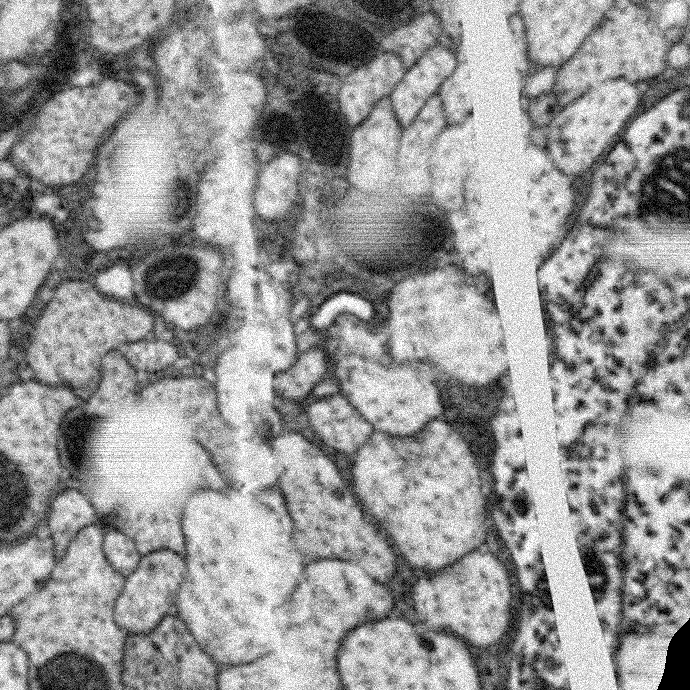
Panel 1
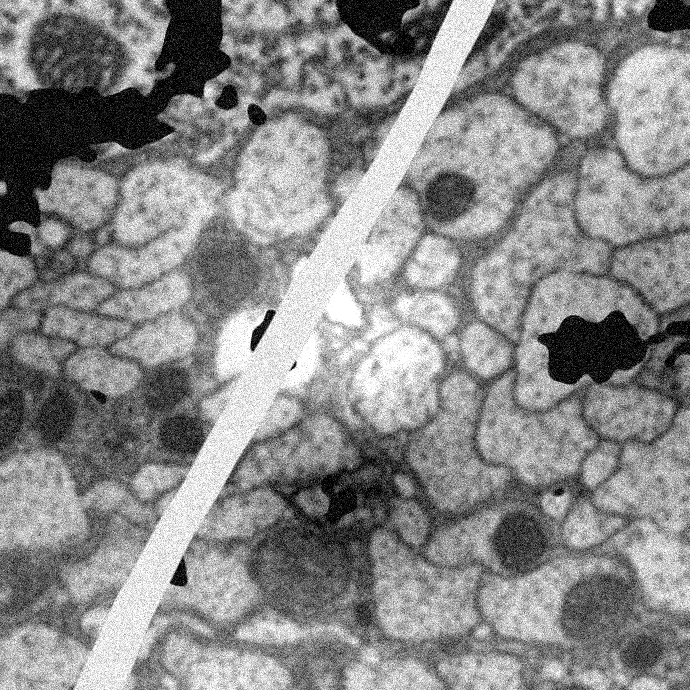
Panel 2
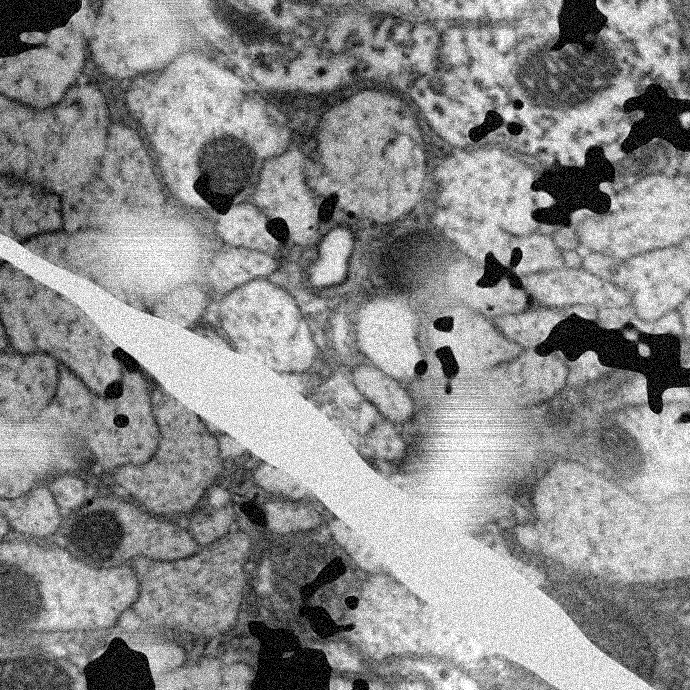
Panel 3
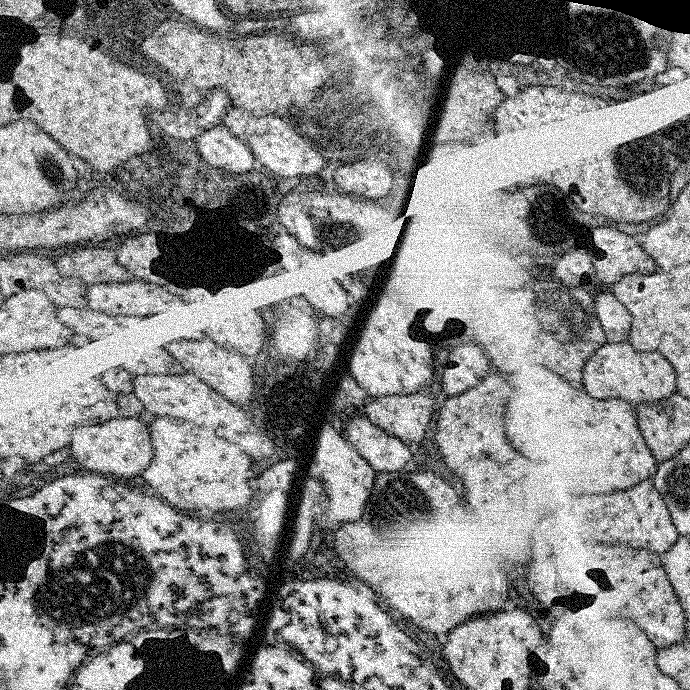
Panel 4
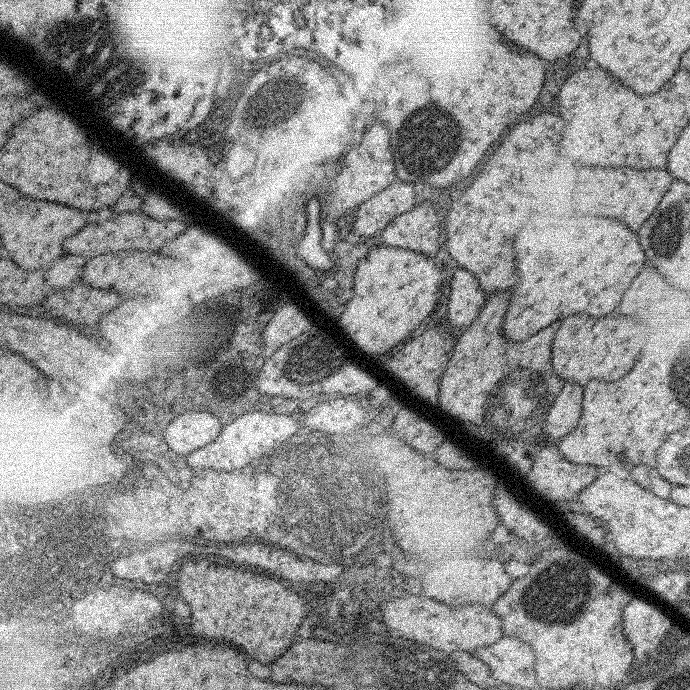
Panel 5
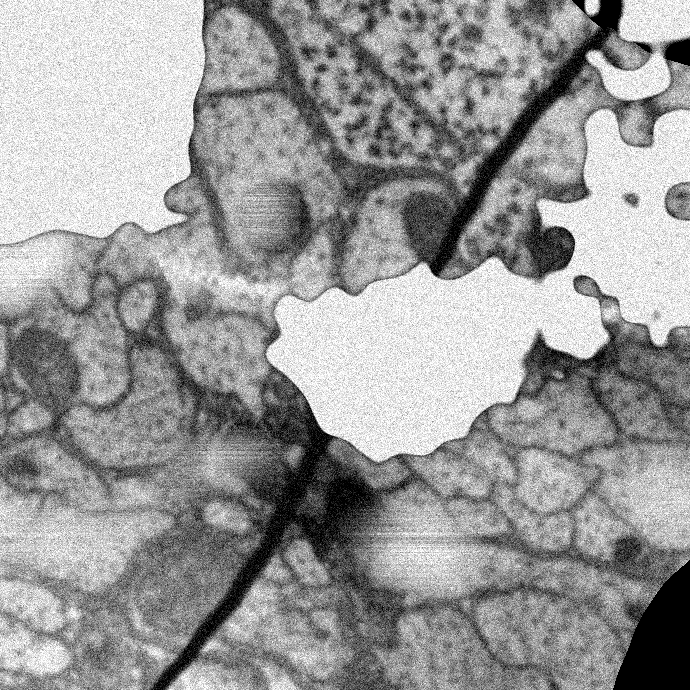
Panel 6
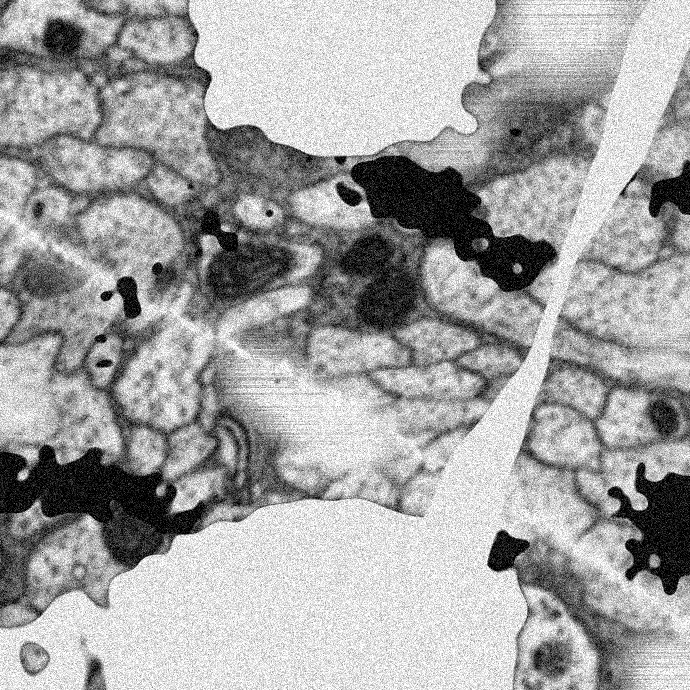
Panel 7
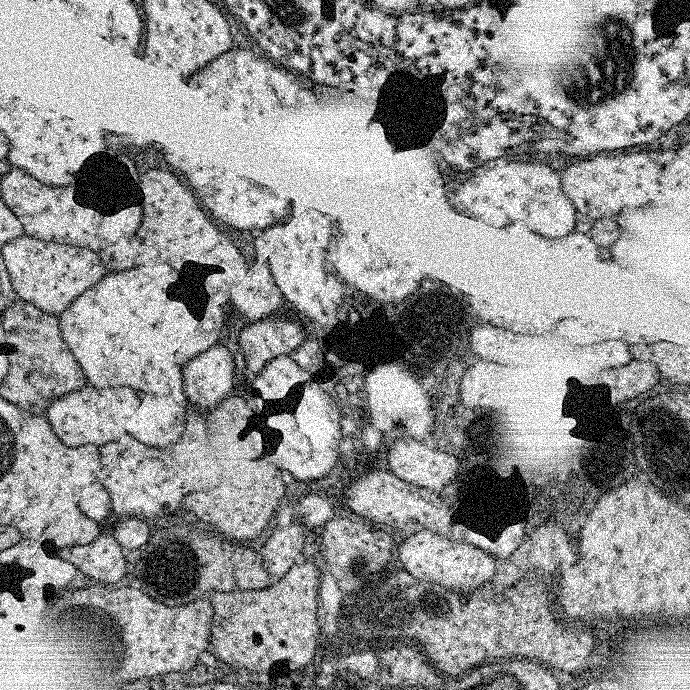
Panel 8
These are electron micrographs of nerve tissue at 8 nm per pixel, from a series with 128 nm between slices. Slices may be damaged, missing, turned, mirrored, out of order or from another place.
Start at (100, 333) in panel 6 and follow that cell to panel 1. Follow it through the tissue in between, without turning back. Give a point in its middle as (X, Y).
(150, 511)

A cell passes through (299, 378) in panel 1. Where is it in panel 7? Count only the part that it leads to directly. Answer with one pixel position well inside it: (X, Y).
(145, 451)

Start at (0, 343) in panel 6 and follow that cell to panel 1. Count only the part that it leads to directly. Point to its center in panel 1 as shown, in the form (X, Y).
(117, 552)

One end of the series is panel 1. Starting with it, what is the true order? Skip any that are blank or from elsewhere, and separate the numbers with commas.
1, 8, 2, 3, 4, 5, 6, 7

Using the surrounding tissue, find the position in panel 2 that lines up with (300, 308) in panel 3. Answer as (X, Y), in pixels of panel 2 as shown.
(377, 346)

